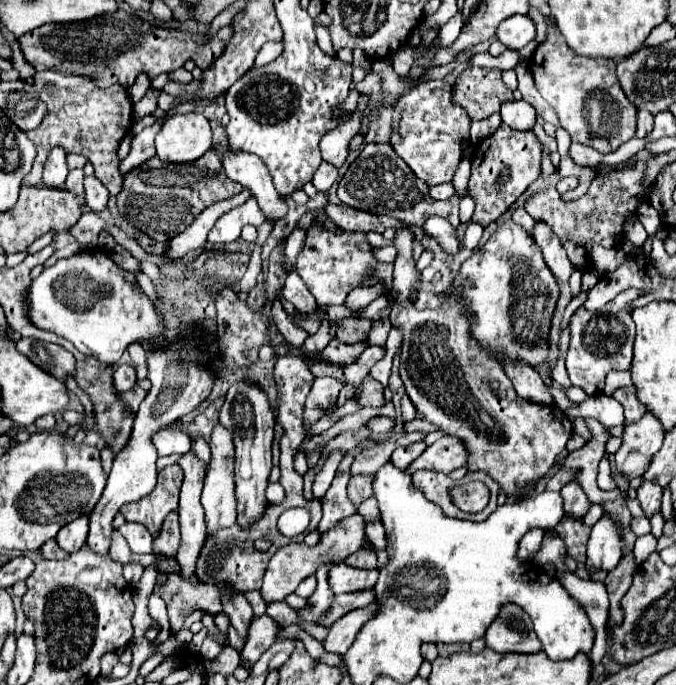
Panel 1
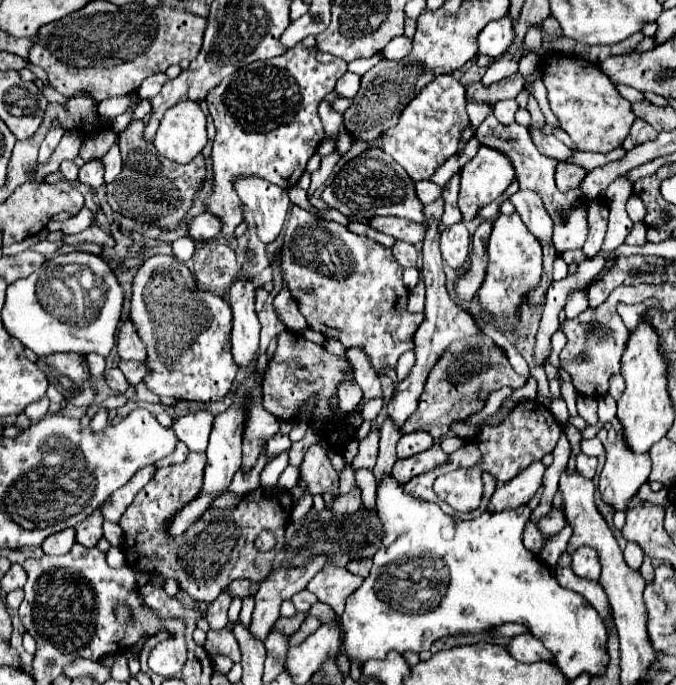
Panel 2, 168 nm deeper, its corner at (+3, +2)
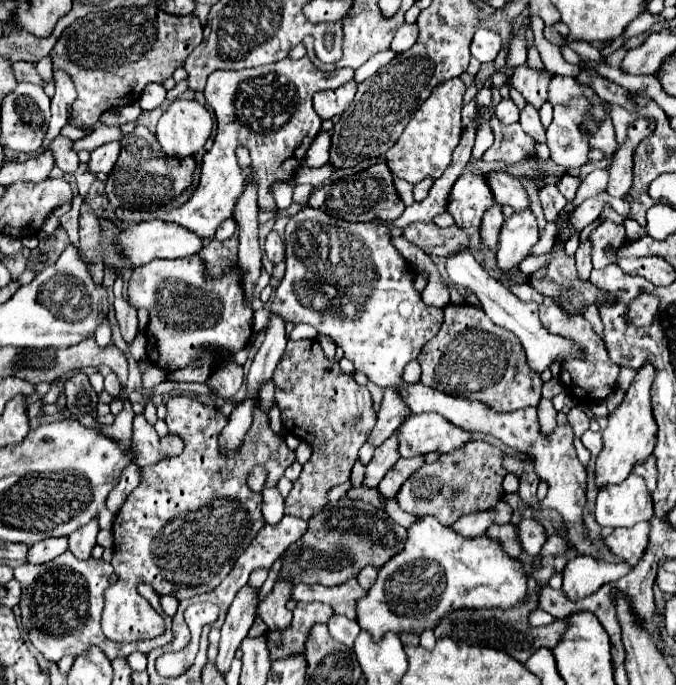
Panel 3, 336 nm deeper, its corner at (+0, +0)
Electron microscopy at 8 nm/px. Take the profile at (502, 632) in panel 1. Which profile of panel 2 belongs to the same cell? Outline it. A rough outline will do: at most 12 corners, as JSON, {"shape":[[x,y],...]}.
{"shape":[[531,633],[511,639],[509,653],[519,663],[553,661]]}

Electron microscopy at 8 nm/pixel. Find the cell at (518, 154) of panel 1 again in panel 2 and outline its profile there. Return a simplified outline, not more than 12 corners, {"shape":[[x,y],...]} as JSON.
{"shape":[[479,147],[461,169],[459,211],[471,221],[515,179],[505,155]]}

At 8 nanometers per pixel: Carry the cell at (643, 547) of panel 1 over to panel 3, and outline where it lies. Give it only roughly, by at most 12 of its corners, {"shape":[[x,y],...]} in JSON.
{"shape":[[586,555],[564,567],[570,599],[592,595],[630,573],[626,561],[607,563]]}

